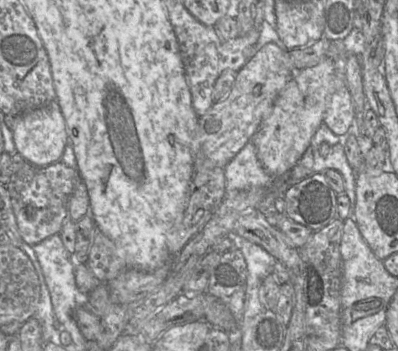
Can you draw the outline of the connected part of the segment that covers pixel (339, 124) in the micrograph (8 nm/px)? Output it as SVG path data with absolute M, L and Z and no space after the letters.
M343 85L332 94L323 124L336 135L346 135L352 130L354 119L354 102L348 87Z

